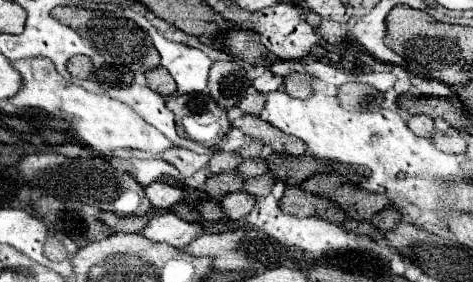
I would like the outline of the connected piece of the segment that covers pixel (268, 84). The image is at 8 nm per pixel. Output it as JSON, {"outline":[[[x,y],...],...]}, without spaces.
{"outline":[[[266,68],[256,80],[252,80],[252,86],[254,86],[258,92],[268,94],[268,92],[274,92],[274,90],[282,90],[282,88],[284,88],[284,78],[272,74],[272,72]]]}

